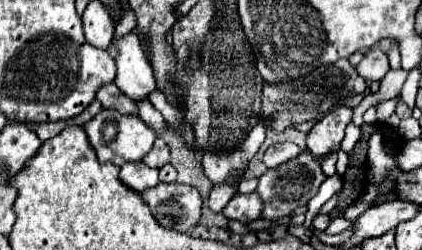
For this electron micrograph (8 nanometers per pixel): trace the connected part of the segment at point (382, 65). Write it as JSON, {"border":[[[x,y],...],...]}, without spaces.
{"border":[[[372,47],[364,59],[360,61],[360,65],[356,67],[358,73],[366,79],[366,81],[380,81],[386,73],[388,73],[388,57],[386,53],[382,53],[378,47]]]}

